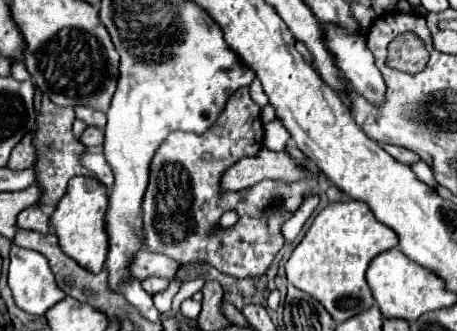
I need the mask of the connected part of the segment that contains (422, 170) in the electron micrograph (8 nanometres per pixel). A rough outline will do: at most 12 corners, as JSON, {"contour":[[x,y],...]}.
{"contour":[[416,161],[412,171],[426,185],[436,187],[432,169],[424,161]]}

